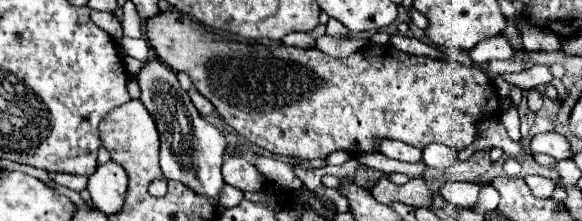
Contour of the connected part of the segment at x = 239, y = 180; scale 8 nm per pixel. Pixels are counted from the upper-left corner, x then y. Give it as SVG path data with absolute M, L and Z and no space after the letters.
M225 156L223 178L229 186L239 188L243 192L261 192L267 186L265 176L259 174L259 170L245 158Z

